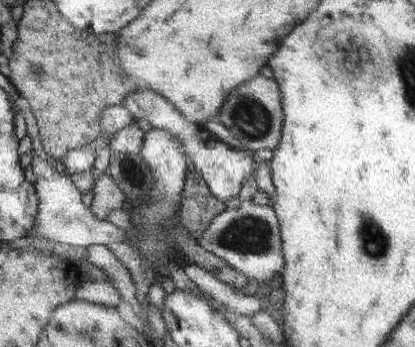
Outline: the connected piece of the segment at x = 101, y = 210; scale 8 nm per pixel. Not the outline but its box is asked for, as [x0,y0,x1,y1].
[89,175,123,220]

